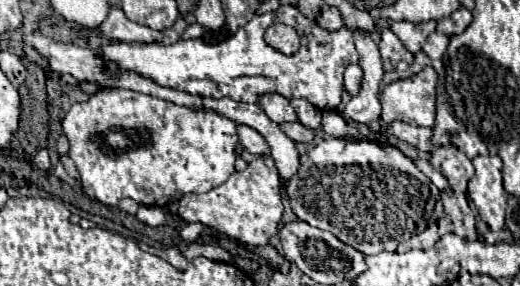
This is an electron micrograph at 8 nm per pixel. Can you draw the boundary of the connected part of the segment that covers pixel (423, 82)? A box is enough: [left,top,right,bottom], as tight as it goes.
[381,66,437,126]

